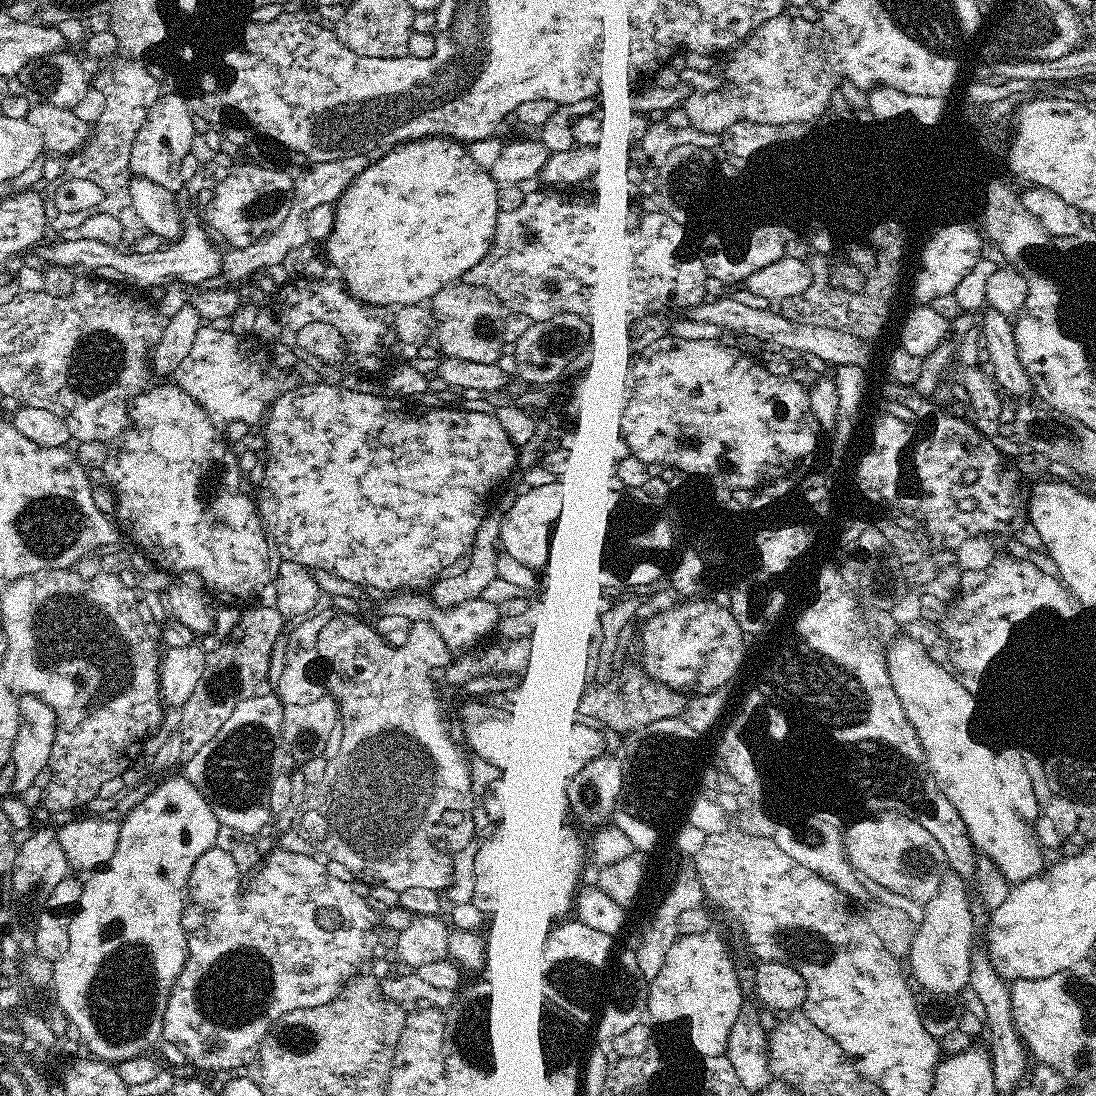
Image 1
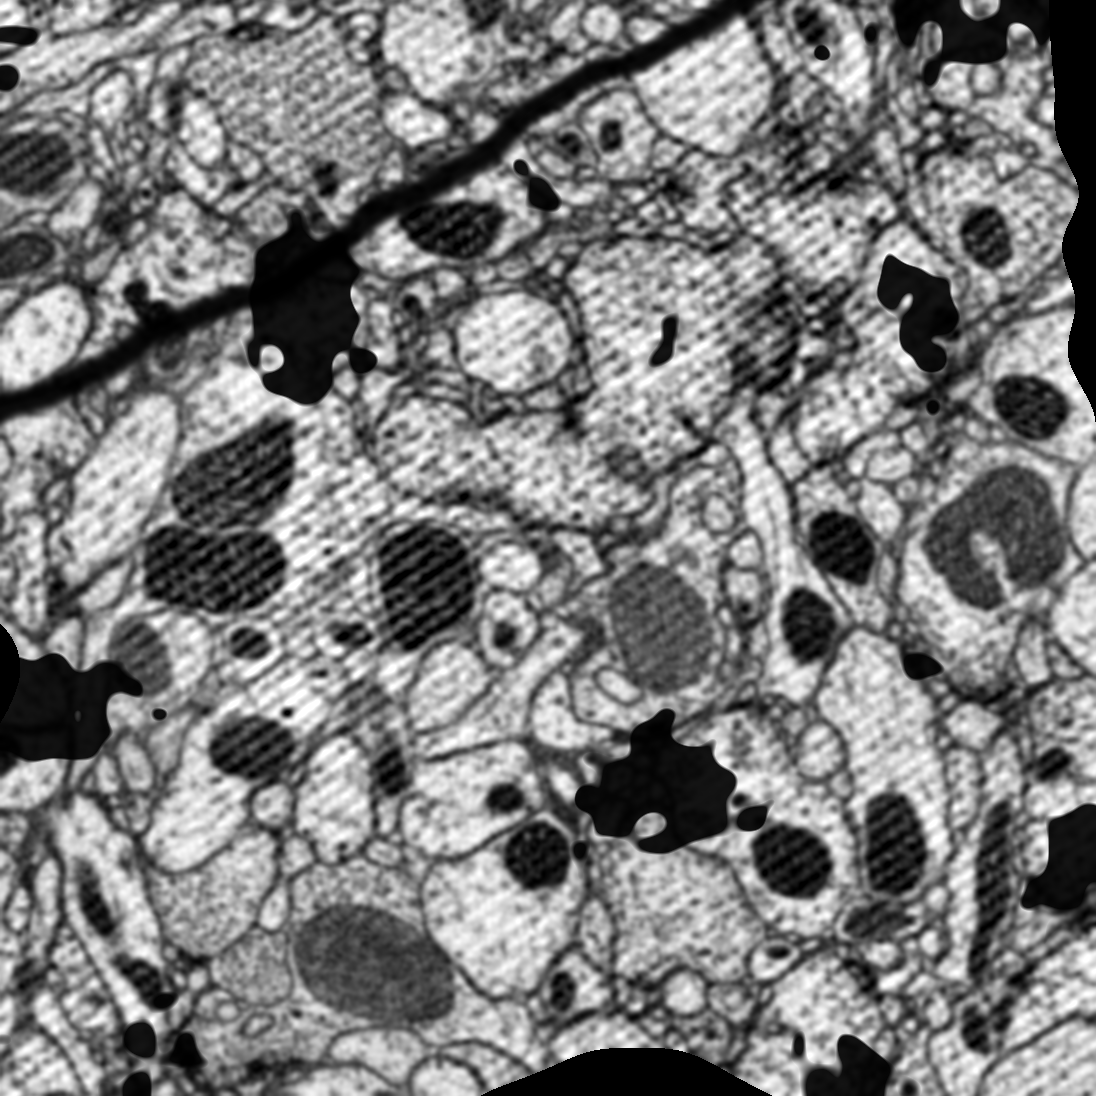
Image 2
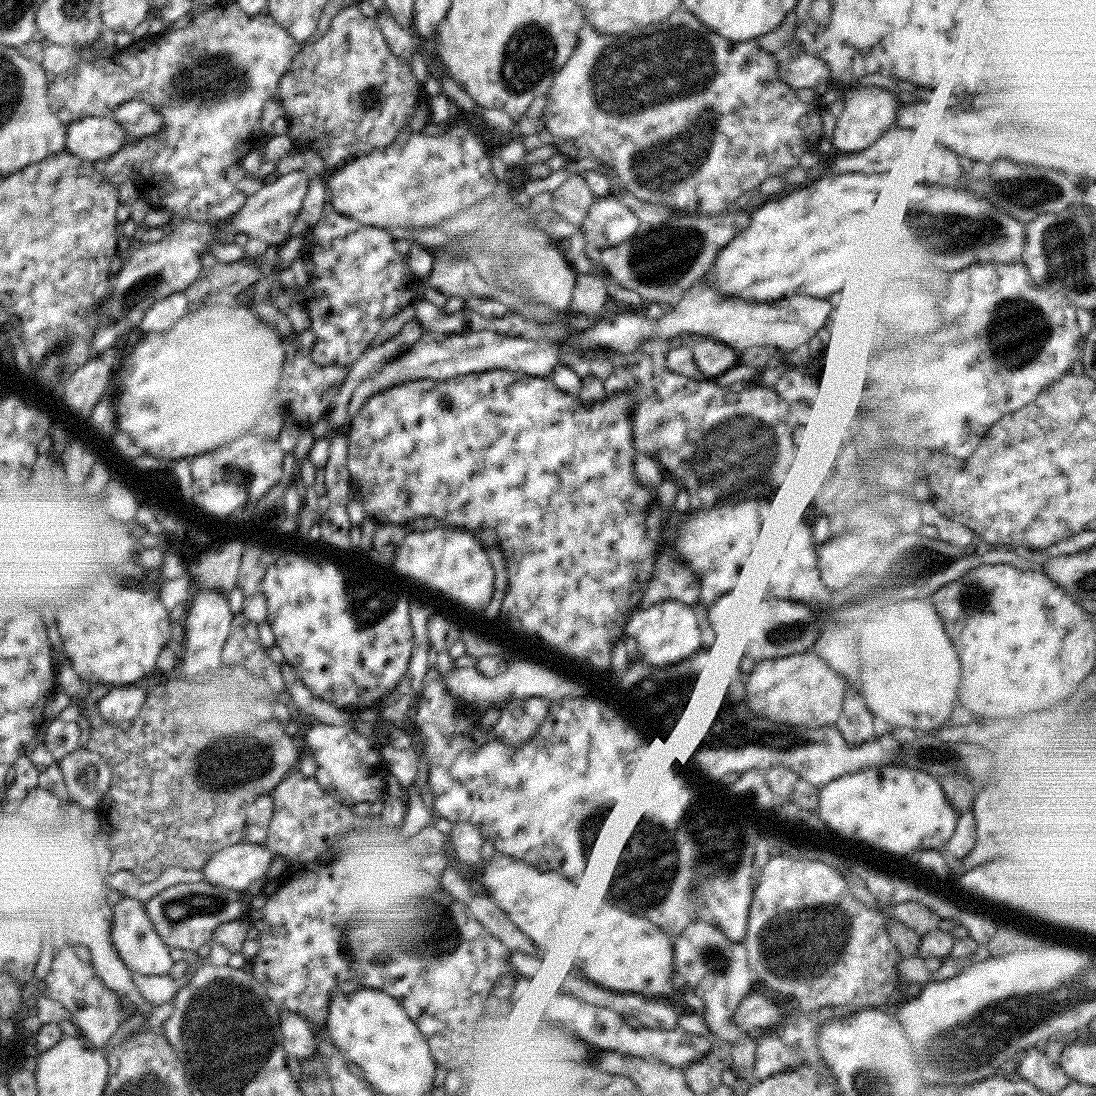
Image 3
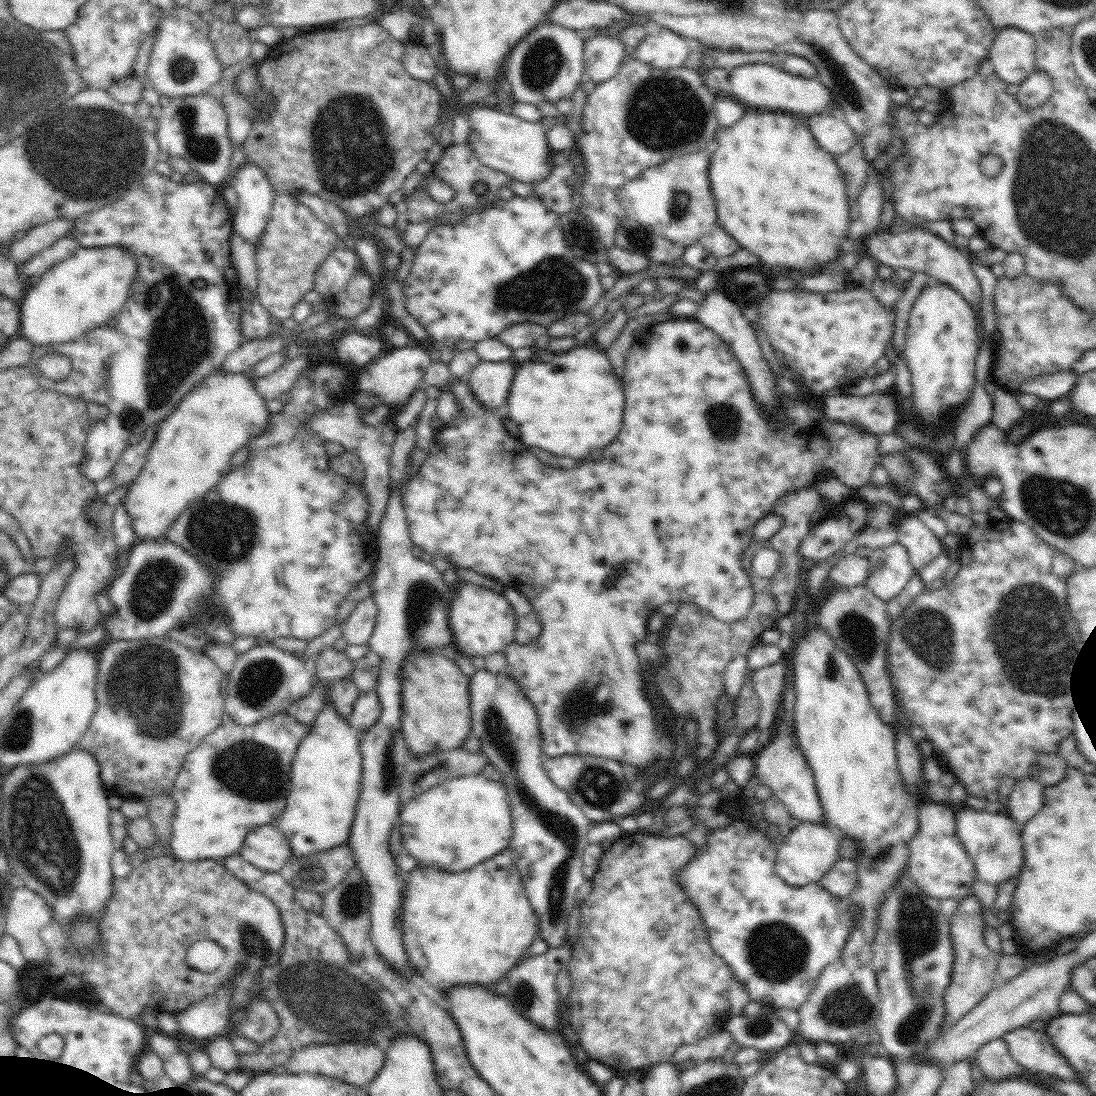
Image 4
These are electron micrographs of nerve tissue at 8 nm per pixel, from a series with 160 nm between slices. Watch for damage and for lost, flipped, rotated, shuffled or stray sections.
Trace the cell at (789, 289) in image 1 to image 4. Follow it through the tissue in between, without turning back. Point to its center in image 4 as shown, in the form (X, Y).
(502, 142)

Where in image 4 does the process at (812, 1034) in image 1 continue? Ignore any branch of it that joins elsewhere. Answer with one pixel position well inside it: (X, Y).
(157, 911)

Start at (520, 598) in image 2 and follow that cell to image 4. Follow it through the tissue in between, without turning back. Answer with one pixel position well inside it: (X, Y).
(549, 834)

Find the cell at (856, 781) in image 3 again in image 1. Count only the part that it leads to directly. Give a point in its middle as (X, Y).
(695, 999)

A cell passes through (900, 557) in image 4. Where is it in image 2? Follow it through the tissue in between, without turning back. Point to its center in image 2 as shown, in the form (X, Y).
(885, 517)

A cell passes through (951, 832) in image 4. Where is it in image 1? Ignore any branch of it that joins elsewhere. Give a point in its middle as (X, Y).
(50, 941)

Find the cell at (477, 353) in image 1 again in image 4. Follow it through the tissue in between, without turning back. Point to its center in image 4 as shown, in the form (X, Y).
(673, 198)

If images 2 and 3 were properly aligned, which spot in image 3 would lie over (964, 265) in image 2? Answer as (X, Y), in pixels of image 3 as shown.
(389, 120)

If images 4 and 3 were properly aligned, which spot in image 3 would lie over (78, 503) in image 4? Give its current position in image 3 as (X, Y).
(616, 1029)

